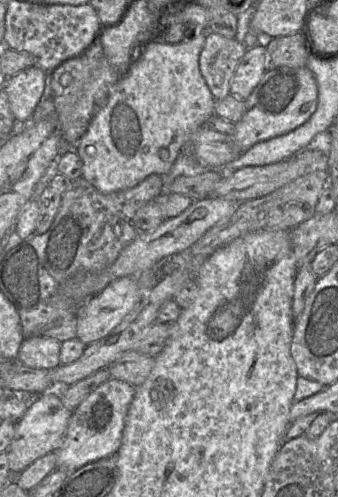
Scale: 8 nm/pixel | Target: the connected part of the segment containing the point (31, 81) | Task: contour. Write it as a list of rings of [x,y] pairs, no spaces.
[[[38,66],[8,77],[3,85],[10,110],[17,123],[31,122],[31,117],[44,92],[47,73]]]

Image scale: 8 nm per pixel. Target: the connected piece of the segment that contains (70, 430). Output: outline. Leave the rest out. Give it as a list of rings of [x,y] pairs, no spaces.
[[[110,378],[73,409],[63,444],[53,452],[56,456],[56,469],[73,472],[88,463],[115,455],[122,444],[125,420],[134,395],[133,385]]]

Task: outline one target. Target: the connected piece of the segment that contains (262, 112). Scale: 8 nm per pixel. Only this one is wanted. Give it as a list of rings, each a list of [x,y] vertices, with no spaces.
[[[306,66],[278,67],[267,70],[259,84],[245,100],[246,112],[239,122],[235,123],[233,139],[242,152],[258,142],[286,134],[310,119],[318,104],[318,85],[313,72]]]

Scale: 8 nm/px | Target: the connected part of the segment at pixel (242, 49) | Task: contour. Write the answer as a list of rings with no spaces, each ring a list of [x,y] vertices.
[[[213,32],[207,34],[199,65],[215,100],[231,94],[231,80],[247,49],[246,44],[236,38],[227,38]]]

